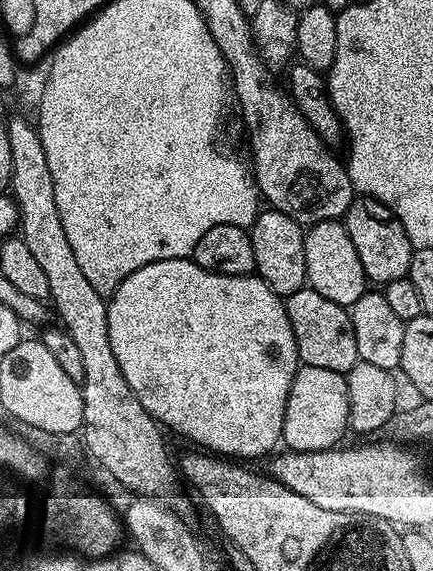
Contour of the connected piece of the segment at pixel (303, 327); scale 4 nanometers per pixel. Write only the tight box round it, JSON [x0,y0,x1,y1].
[285,287,359,375]

